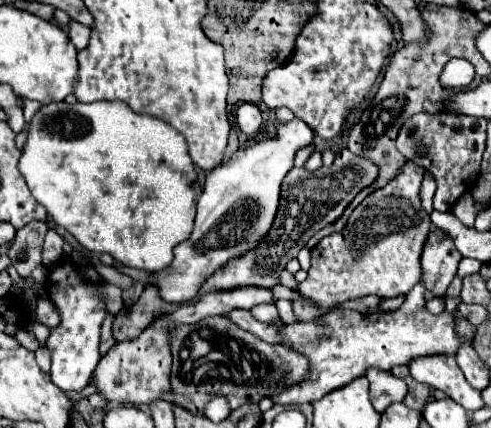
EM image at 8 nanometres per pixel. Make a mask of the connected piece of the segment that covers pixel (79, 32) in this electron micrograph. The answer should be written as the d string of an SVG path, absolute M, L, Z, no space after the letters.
M77 20L69 22L69 40L75 44L77 50L83 50L87 46L89 32L91 32L91 28L85 28L85 24L79 24Z

